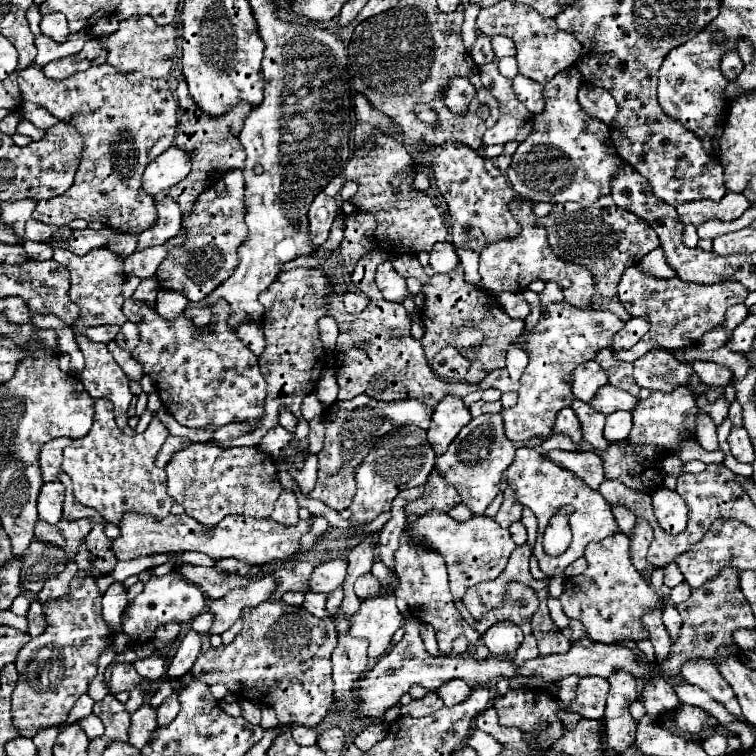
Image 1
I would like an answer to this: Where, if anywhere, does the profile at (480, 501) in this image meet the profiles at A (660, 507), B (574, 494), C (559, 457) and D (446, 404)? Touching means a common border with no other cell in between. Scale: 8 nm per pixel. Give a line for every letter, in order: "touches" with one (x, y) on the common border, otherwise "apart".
A: apart
B: touches (509, 466)
C: apart
D: touches (455, 436)

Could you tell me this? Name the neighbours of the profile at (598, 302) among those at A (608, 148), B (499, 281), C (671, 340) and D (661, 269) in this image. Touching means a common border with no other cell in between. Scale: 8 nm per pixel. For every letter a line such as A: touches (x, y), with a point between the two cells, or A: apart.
A: touches (562, 202)
B: touches (569, 260)
C: touches (617, 292)
D: touches (647, 254)

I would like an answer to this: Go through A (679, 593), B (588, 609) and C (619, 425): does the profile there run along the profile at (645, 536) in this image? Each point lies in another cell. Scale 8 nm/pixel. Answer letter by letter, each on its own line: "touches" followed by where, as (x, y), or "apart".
A: apart
B: touches (631, 560)
C: apart

